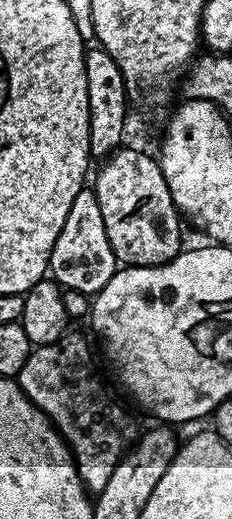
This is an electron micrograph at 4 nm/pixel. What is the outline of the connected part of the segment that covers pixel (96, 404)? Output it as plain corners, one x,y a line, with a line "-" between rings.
65,333
56,343
41,343
33,346
26,365
22,365
18,376
20,388
26,393
28,400
37,409
44,412
52,420
56,430
60,432
73,459
80,469
80,480
88,488
89,492
99,493
106,489
106,483
114,473
120,460
128,454
130,448
138,438
138,430
132,424
128,411
120,403
115,403
108,396
100,375
96,372
96,363
92,360
92,347
80,335

